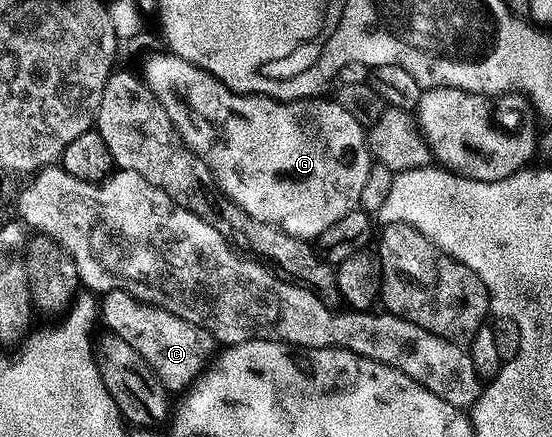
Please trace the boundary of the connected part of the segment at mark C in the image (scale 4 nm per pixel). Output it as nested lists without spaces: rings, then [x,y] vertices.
[[[122,289],[106,293],[100,298],[99,317],[103,325],[105,321],[109,328],[106,330],[112,336],[123,339],[123,343],[139,351],[139,355],[153,368],[153,374],[161,380],[166,390],[188,390],[214,360],[215,342],[206,329],[195,323],[187,323],[187,319],[179,319],[179,315],[171,315],[171,311],[163,311],[135,299]]]

